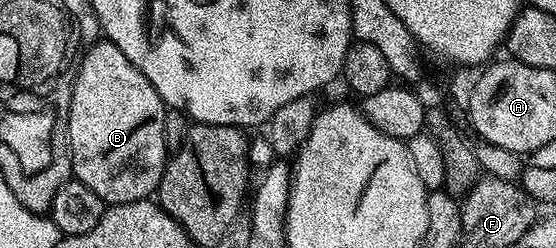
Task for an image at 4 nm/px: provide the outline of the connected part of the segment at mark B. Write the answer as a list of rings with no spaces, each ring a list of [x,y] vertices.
[[[99,40],[85,48],[76,68],[76,81],[72,84],[68,108],[68,152],[72,155],[72,171],[75,180],[86,183],[94,195],[102,198],[105,206],[143,201],[159,190],[170,153],[164,143],[166,106],[158,91],[154,91],[150,79],[122,55],[115,43]]]

